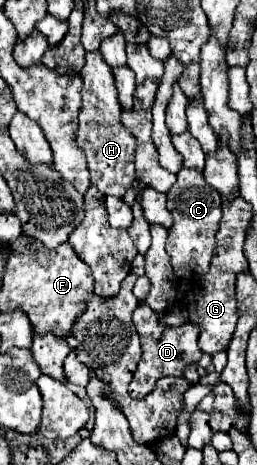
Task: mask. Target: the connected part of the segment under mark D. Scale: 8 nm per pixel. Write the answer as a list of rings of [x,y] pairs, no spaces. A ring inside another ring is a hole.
[[[140,303],[134,311],[134,325],[142,343],[142,359],[128,389],[132,399],[144,399],[148,393],[152,393],[160,377],[184,375],[184,367],[190,363],[197,363],[197,368],[206,368],[211,364],[212,356],[202,355],[202,351],[198,351],[198,327],[192,323],[184,323],[180,327],[160,327],[158,315],[146,307],[146,303]]]

